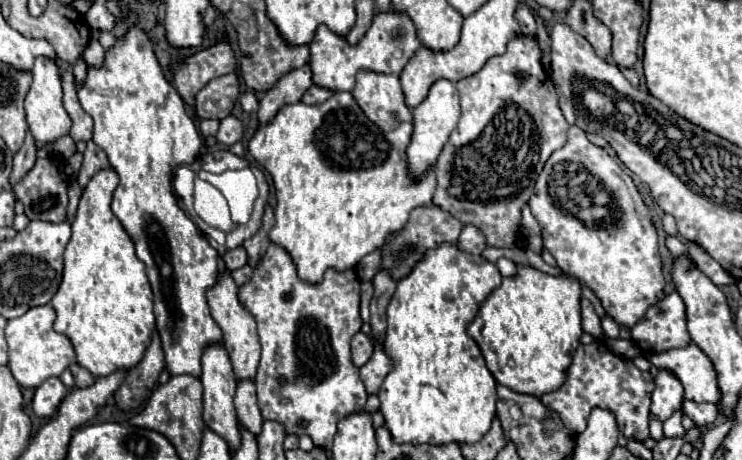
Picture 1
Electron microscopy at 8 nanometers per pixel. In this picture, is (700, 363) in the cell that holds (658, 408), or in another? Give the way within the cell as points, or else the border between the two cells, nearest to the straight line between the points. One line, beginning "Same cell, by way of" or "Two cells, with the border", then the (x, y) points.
Two cells, with the border (656, 370), (658, 368), (669, 369), (669, 371), (672, 371), (679, 378), (679, 381), (681, 381), (684, 387), (684, 400)

